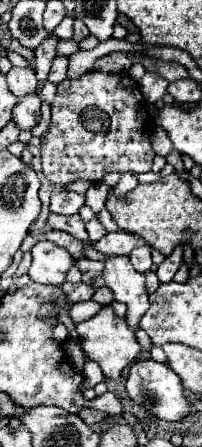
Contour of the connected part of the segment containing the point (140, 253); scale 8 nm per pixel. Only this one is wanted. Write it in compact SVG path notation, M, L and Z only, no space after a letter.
M139 244L131 254L129 260L133 264L135 270L139 272L147 272L151 268L151 248L147 244Z

